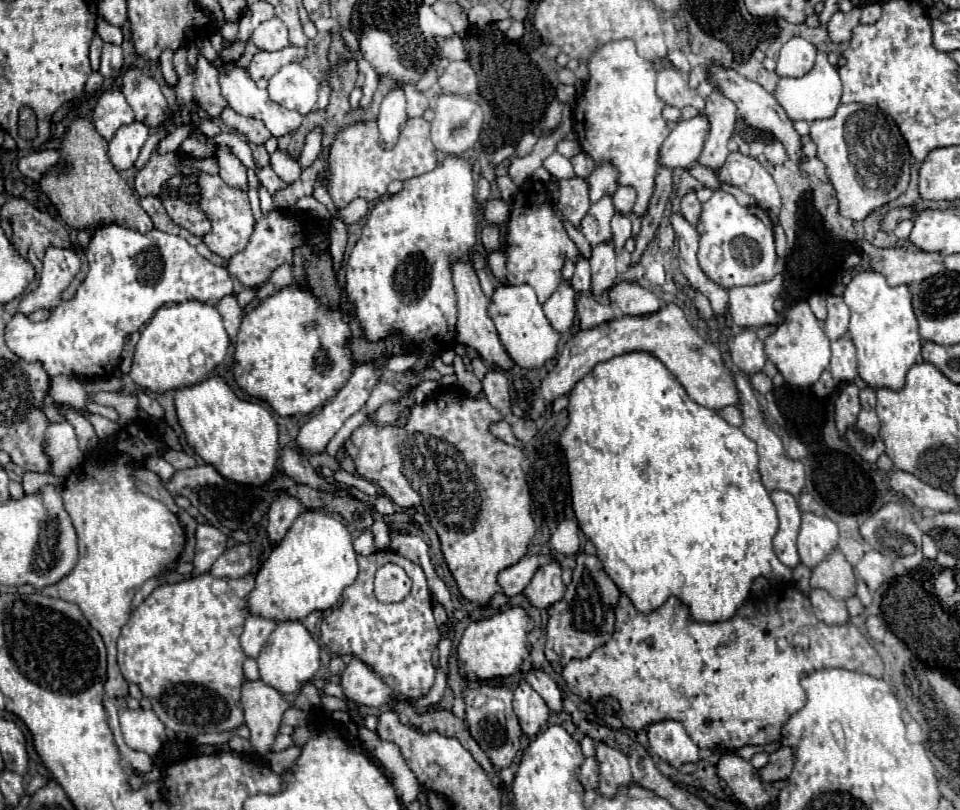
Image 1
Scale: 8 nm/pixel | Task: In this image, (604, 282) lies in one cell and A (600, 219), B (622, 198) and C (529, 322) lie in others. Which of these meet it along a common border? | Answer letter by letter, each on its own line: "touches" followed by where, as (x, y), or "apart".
A: touches (602, 242)
B: apart
C: apart

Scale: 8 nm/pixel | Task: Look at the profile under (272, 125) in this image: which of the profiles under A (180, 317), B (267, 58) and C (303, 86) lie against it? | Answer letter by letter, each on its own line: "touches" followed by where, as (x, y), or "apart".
A: apart
B: touches (250, 76)
C: touches (282, 106)

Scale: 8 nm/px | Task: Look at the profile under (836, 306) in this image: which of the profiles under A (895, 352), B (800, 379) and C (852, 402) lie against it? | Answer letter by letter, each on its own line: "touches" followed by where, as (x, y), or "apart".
A: touches (849, 313)
B: touches (825, 332)
C: apart

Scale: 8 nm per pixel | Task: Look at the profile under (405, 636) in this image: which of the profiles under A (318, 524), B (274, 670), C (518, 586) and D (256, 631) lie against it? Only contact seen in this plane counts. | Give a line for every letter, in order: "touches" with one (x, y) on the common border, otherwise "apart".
A: touches (346, 586)
B: touches (319, 642)
C: apart
D: apart

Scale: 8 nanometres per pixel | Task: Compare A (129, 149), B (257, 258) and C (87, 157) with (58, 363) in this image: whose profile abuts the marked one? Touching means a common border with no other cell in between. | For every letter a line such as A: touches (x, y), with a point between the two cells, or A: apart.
A: apart
B: touches (229, 272)
C: touches (126, 226)

